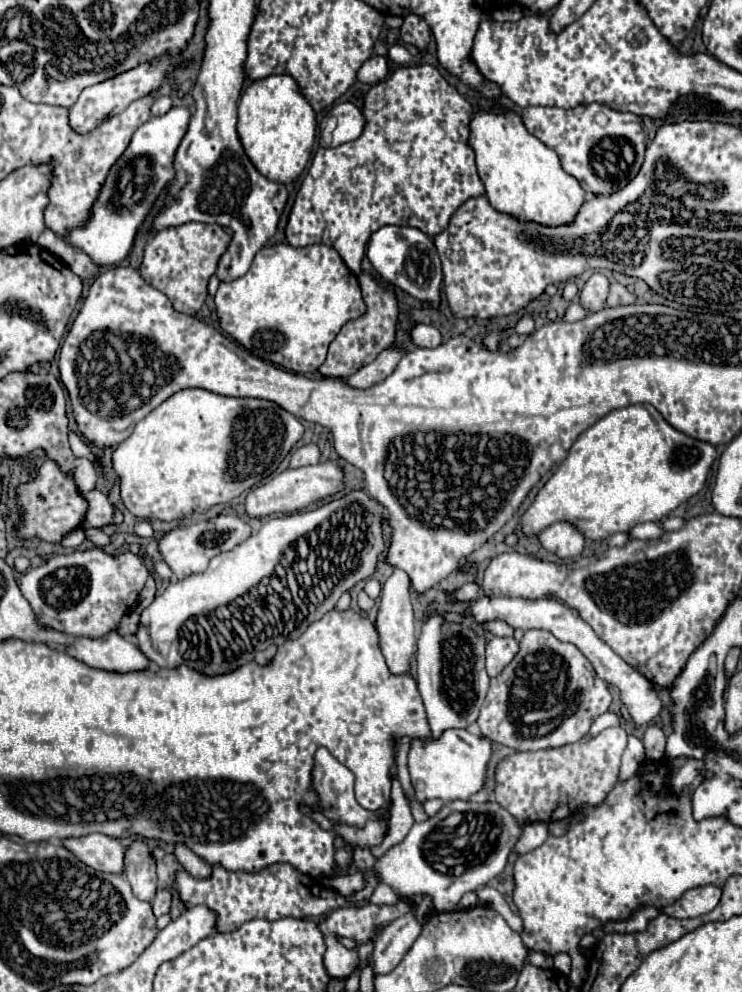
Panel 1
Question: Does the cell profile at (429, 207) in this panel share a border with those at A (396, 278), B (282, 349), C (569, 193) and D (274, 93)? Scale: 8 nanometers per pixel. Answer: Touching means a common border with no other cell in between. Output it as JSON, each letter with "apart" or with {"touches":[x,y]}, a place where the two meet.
{"A":{"touches":[397,225]},"B":{"touches":[328,246]},"C":{"touches":[474,153]},"D":{"touches":[311,157]}}

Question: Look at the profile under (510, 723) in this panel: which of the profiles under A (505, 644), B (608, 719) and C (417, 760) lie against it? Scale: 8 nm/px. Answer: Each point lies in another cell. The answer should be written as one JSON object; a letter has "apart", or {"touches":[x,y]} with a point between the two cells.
{"A":{"touches":[509,662]},"B":{"touches":[597,718]},"C":{"touches":[484,736]}}

